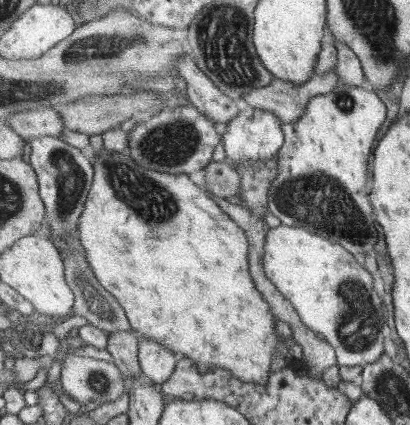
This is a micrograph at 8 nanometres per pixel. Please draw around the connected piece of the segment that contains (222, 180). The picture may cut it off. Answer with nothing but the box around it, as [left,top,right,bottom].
[205,161,241,197]

